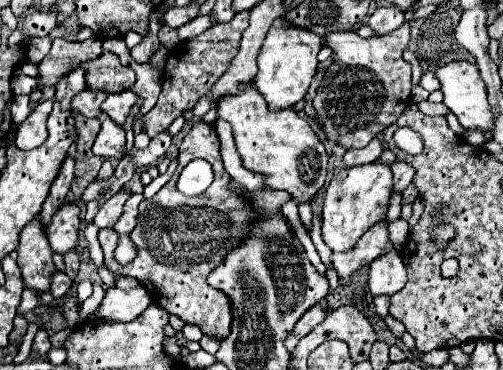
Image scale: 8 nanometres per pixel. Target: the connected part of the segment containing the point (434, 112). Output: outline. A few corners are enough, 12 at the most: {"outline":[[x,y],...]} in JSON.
{"outline":[[419,102],[419,110],[427,116],[445,116],[445,104]]}

